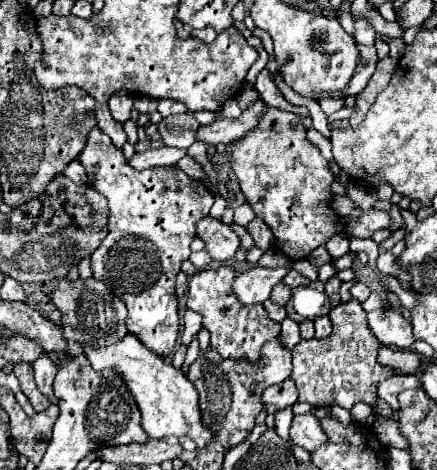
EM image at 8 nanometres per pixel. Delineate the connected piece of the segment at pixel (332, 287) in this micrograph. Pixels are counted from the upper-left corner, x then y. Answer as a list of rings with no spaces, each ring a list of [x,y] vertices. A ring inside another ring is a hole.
[[[333,275],[333,277],[325,283],[325,293],[329,295],[333,307],[339,303],[339,287],[341,287],[341,281],[337,279],[337,275]]]

